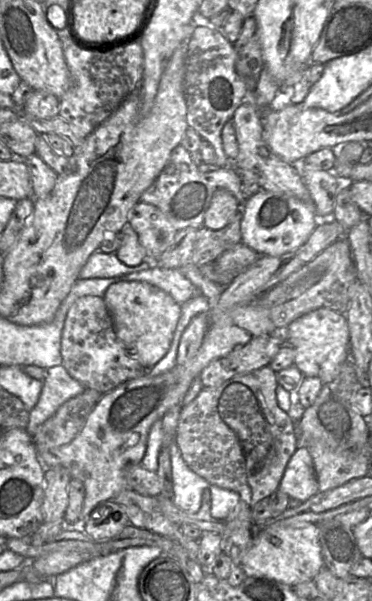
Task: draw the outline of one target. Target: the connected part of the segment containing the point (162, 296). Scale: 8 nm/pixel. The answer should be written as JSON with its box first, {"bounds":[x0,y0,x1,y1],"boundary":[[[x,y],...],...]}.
{"bounds":[104,281,181,369],"boundary":[[[120,281],[110,285],[104,295],[116,334],[129,353],[147,369],[168,352],[181,315],[181,304],[168,293],[140,281]]]}

